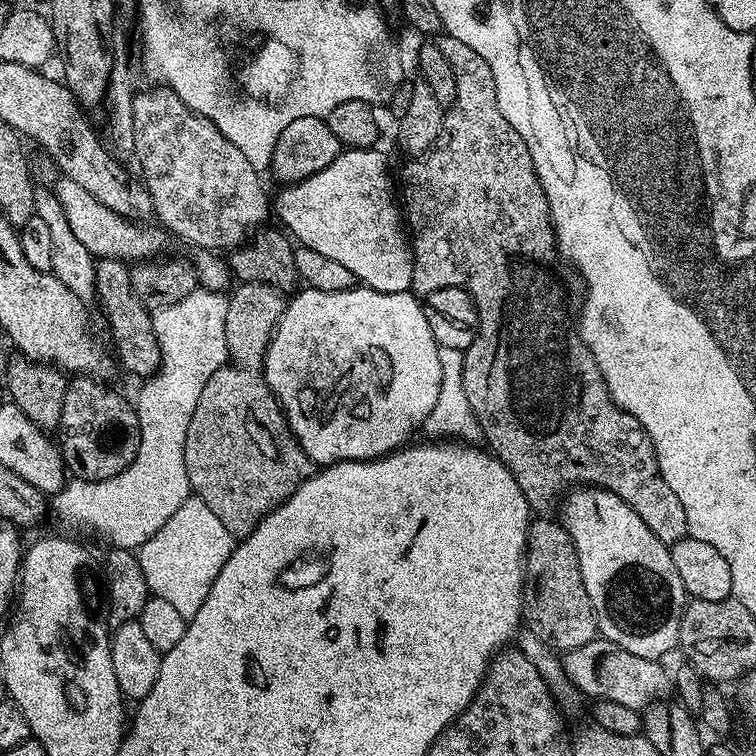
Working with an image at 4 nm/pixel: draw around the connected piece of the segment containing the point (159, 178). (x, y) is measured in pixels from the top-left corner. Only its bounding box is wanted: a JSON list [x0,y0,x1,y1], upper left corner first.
[130,86,270,250]

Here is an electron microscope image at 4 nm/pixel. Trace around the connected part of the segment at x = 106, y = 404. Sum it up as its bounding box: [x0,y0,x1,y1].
[58,374,140,480]

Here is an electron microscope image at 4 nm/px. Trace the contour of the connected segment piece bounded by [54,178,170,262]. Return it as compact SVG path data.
M57 179L54 185L56 196L60 200L62 210L66 214L66 222L70 222L70 230L86 250L103 260L123 260L125 262L148 262L167 246L170 236L163 227L151 228L151 223L128 220L122 214L114 214L110 206L102 206L94 194L89 194L78 182Z

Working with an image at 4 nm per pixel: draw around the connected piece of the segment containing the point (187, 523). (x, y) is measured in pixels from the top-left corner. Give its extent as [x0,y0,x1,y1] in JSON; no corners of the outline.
[138,494,234,618]

